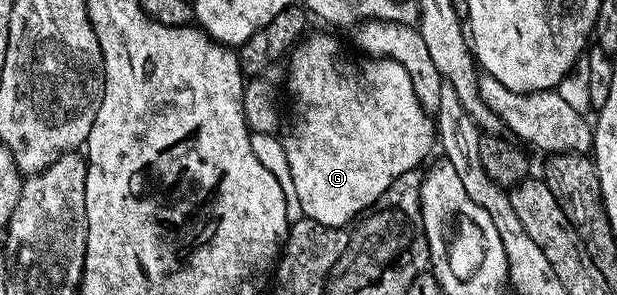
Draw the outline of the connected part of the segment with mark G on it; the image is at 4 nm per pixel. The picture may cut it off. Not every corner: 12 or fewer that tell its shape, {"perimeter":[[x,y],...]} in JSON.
{"perimeter":[[303,36],[280,140],[301,216],[340,227],[435,148],[390,57]]}

